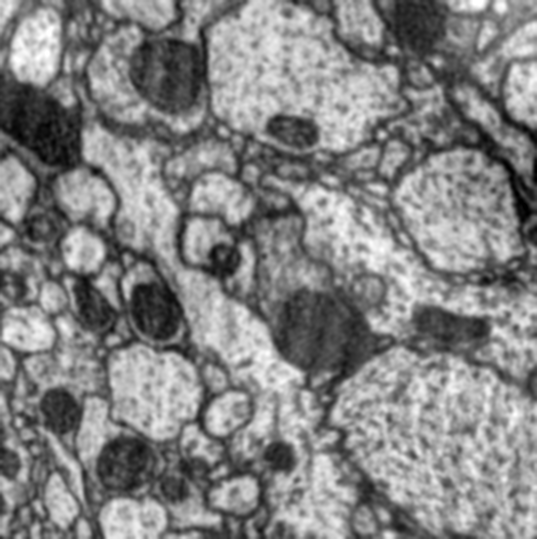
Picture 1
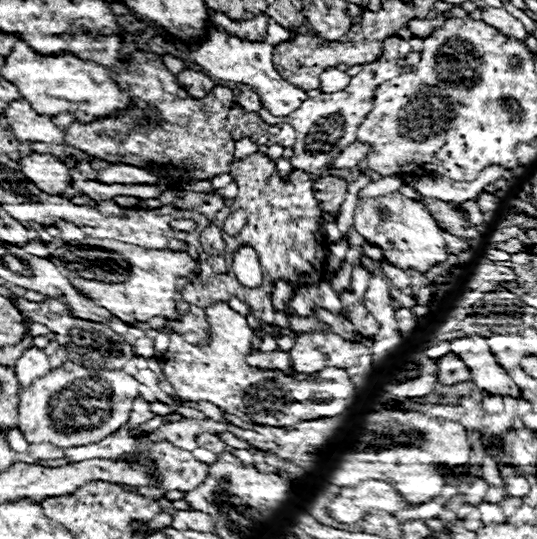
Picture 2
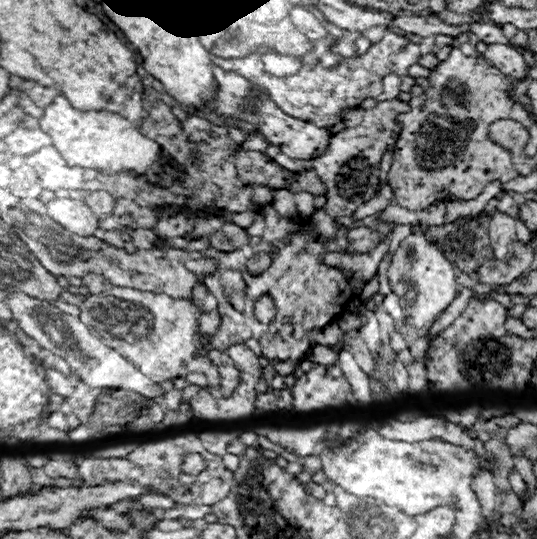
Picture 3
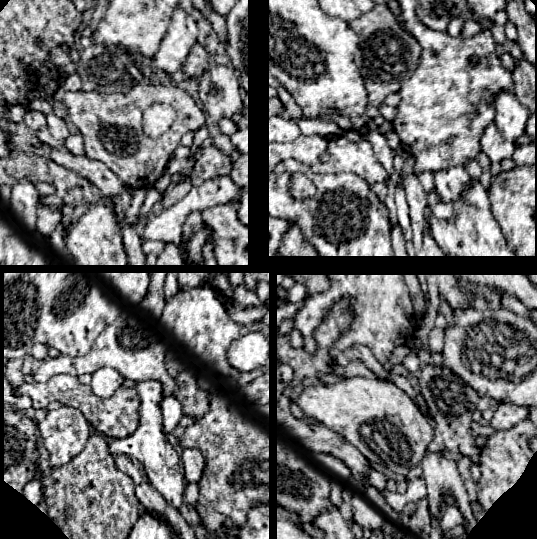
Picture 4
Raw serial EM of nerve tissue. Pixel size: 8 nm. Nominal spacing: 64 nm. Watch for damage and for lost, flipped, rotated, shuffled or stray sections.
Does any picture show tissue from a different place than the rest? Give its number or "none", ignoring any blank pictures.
1

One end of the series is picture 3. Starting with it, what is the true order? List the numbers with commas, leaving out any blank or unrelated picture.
3, 2, 4

